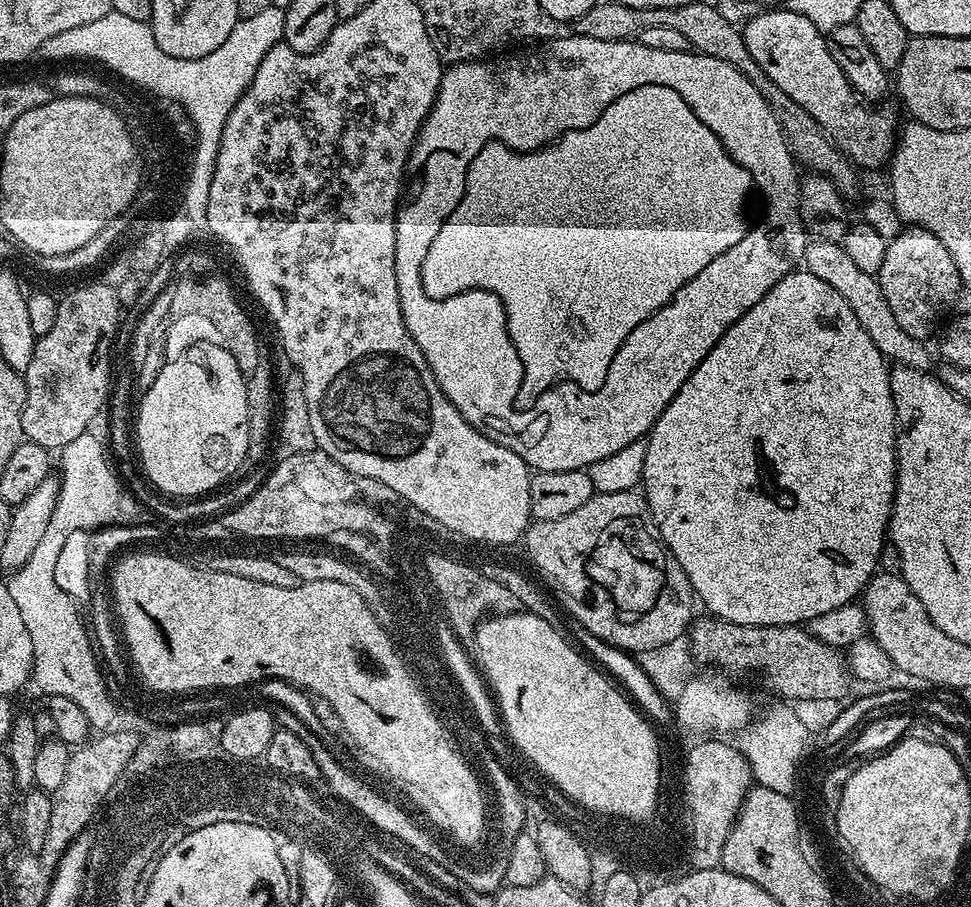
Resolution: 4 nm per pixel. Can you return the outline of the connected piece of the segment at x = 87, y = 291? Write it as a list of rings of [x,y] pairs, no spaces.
[[[111,283],[84,284],[61,295],[59,301],[53,328],[37,339],[34,358],[30,358],[30,366],[22,373],[26,386],[26,406],[22,410],[24,439],[49,450],[64,449],[86,432],[95,415],[105,411],[113,387],[112,356],[122,315]]]

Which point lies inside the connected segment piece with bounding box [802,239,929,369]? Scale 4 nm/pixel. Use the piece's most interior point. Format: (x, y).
(827, 259)

